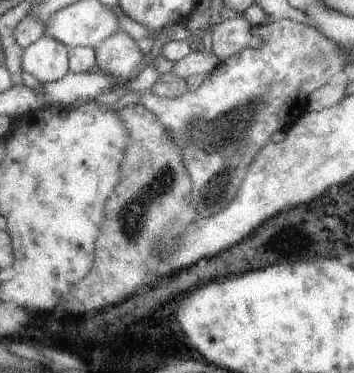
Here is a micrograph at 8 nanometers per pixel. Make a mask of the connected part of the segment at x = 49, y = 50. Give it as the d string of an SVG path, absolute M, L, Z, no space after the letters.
M42 35L21 50L21 71L31 73L39 83L59 81L68 72L67 51L66 45Z

